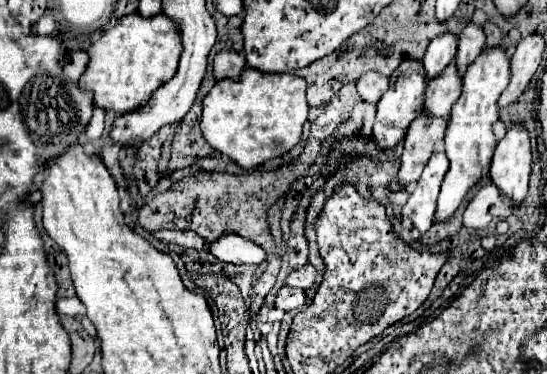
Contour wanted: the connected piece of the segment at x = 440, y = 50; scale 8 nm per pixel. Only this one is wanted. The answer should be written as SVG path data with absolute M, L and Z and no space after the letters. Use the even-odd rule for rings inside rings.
M440 34L430 42L430 46L426 48L426 56L422 60L426 76L430 80L438 78L444 72L444 68L454 60L456 46L458 44L456 44L454 34Z

